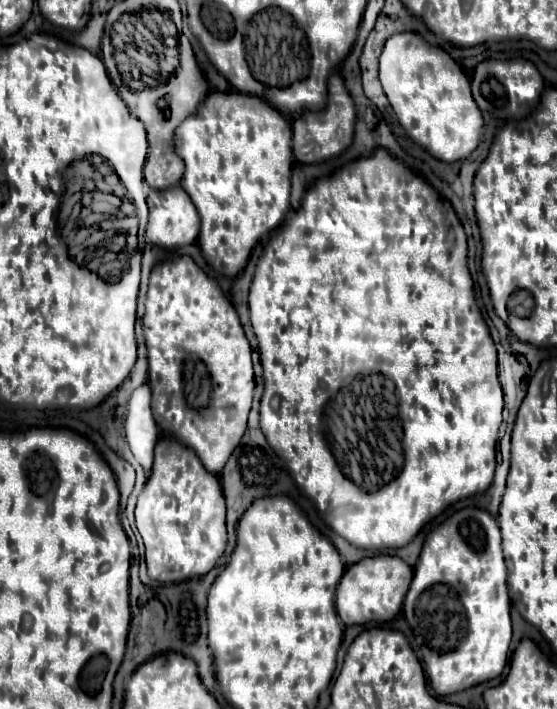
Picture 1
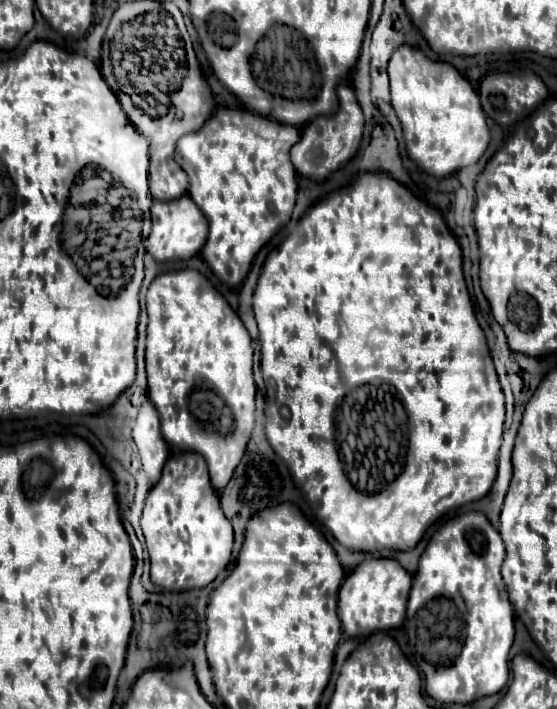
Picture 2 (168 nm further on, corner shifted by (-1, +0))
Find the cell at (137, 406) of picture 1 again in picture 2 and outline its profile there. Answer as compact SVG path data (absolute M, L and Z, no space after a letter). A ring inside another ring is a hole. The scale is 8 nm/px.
M145 401L139 411L137 425L133 429L133 439L137 443L147 477L151 479L151 483L157 483L163 465L169 459L169 447L159 429L159 415L149 401Z

